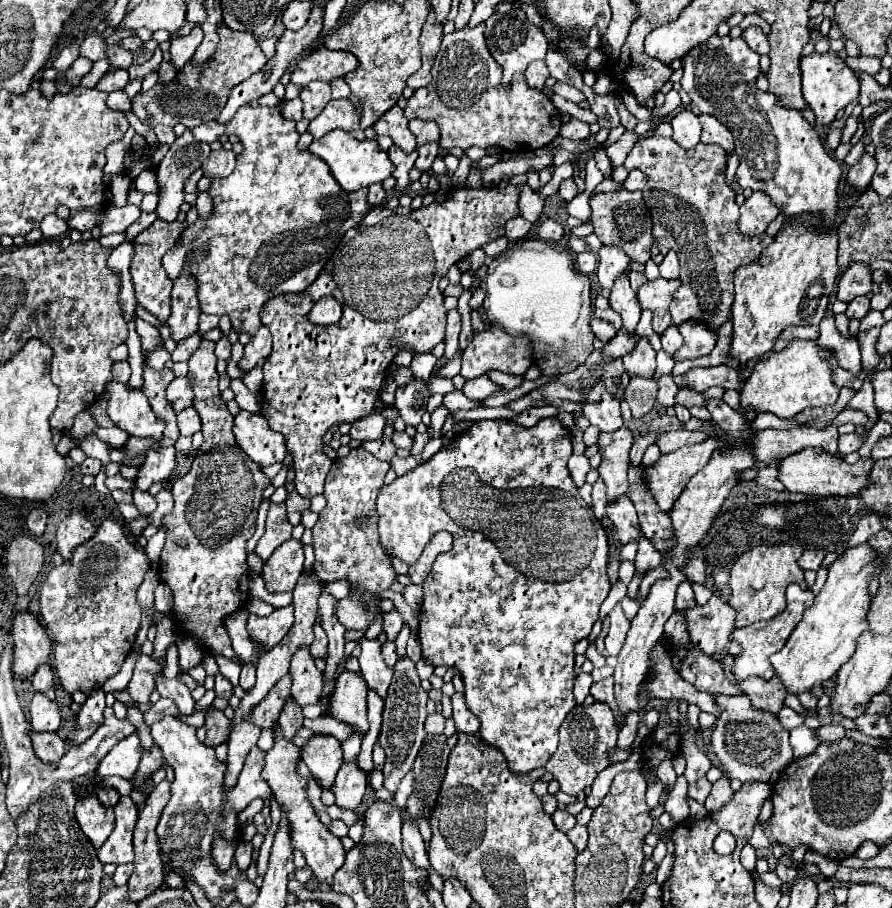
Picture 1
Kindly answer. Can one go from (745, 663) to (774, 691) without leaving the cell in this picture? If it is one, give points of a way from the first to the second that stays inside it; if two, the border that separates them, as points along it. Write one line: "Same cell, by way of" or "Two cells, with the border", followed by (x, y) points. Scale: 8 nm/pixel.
Two cells, with the border (734, 657), (733, 665), (730, 668), (733, 676), (736, 676), (738, 681), (745, 681), (753, 676), (771, 681), (775, 676)

